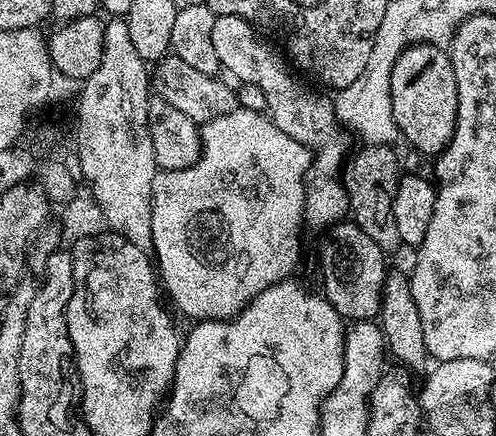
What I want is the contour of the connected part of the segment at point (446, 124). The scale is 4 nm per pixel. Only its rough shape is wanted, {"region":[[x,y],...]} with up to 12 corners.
{"region":[[412,44],[394,62],[401,137],[424,158],[456,133],[451,55]]}

